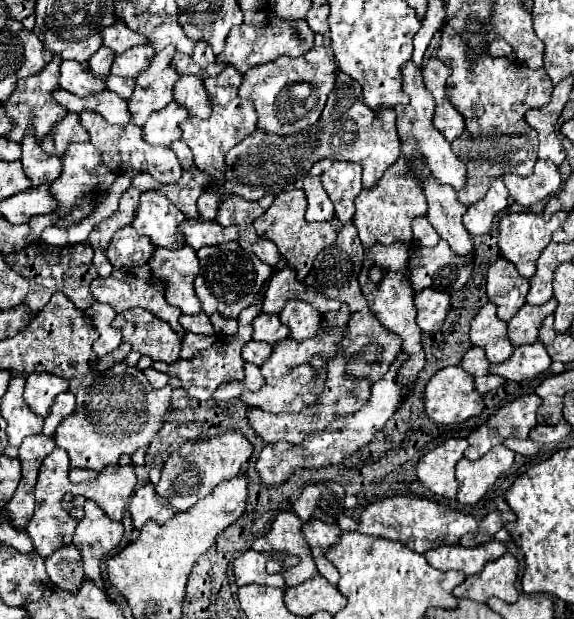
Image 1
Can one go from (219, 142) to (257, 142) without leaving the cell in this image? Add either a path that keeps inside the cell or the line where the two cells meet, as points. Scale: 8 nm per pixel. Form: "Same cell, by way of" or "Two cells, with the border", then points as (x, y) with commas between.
Two cells, with the border (205, 192), (216, 190), (225, 183), (225, 156), (227, 152), (237, 146), (237, 144), (240, 144), (257, 129)

